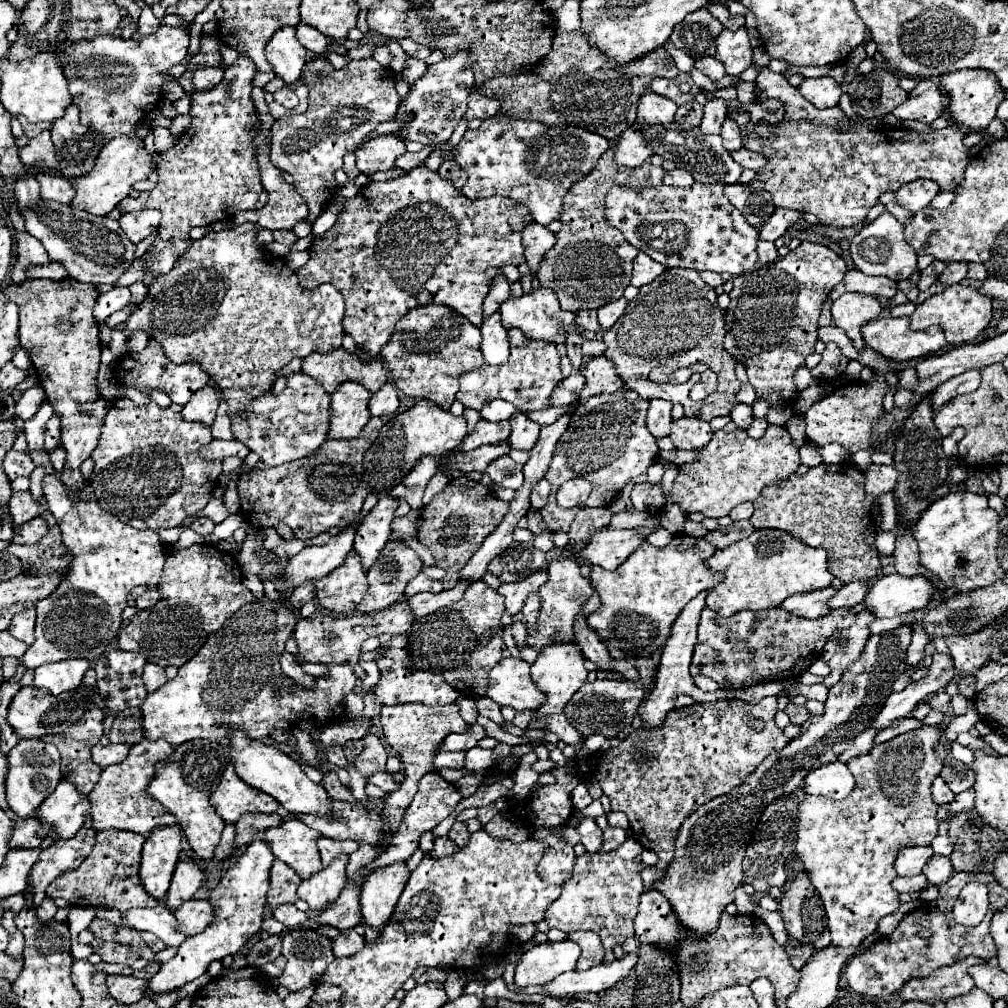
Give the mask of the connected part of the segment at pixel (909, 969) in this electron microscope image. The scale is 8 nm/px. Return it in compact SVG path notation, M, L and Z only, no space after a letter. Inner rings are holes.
M943 883L939 887L941 895L935 901L923 903L917 911L907 913L893 935L881 937L879 943L875 943L873 947L863 951L861 955L855 955L851 959L851 963L847 963L845 977L849 977L849 985L855 993L861 993L861 995L867 995L867 997L891 995L891 993L895 993L897 989L900 989L905 981L909 981L911 977L913 979L929 977L935 969L945 967L945 965L953 965L961 959L967 959L969 955L979 957L983 961L993 961L997 957L993 937L989 935L989 919L993 917L993 903L997 903L997 899L999 899L1001 885L999 883L987 883L989 891L991 891L989 893L989 897L991 897L989 907L991 909L977 927L963 927L963 925L955 923L953 913L951 913L953 903L955 903L955 895L951 893L949 887L963 887L963 885ZM923 927L933 931L933 935L929 939L921 939L913 931L913 929L923 929ZM871 971L877 971L877 973L871 973Z

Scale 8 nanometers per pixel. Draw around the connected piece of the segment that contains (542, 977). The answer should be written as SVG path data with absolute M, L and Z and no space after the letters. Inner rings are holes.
M545 941L535 945L533 949L525 951L515 969L515 983L517 987L527 985L545 985L549 979L565 971L573 971L579 959L581 949L571 941L551 943Z

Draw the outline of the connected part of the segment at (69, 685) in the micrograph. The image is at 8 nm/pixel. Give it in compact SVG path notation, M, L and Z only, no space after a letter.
M67 659L61 663L47 663L45 667L37 667L33 687L47 689L53 695L59 695L63 691L79 687L87 669L89 669L87 659Z

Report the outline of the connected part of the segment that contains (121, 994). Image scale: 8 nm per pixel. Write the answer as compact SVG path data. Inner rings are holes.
M109 975L107 977L107 987L109 987L109 995L121 1003L135 1003L139 1001L141 995L141 987L145 985L145 979L139 977L125 977L125 975Z

